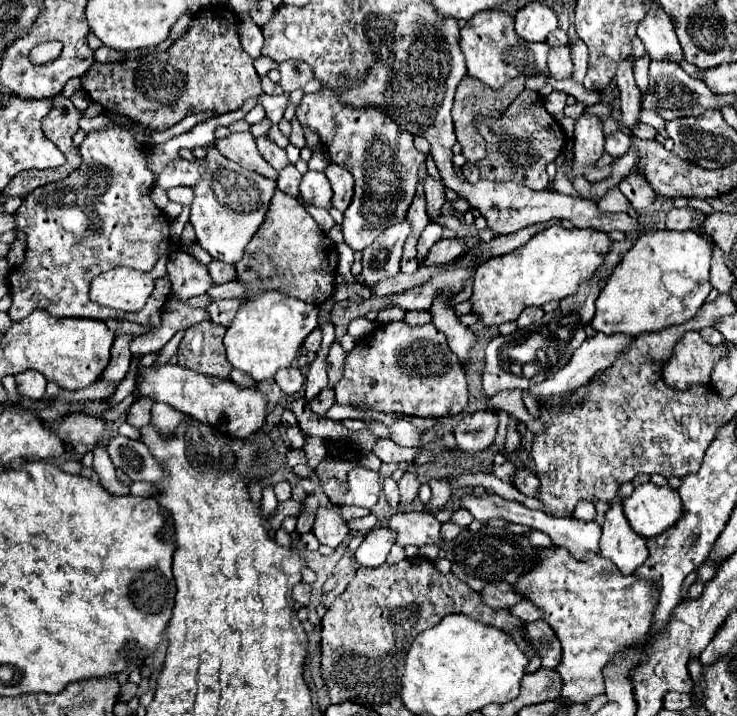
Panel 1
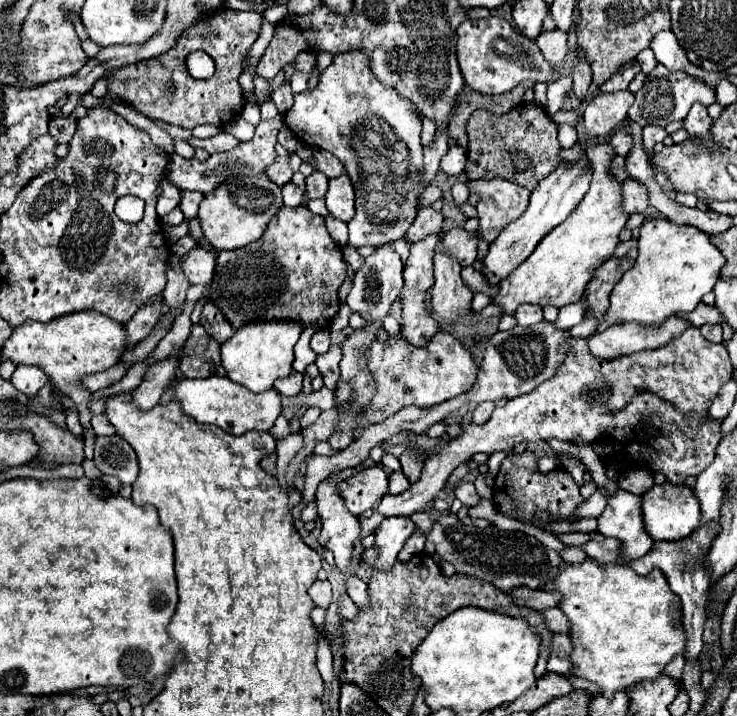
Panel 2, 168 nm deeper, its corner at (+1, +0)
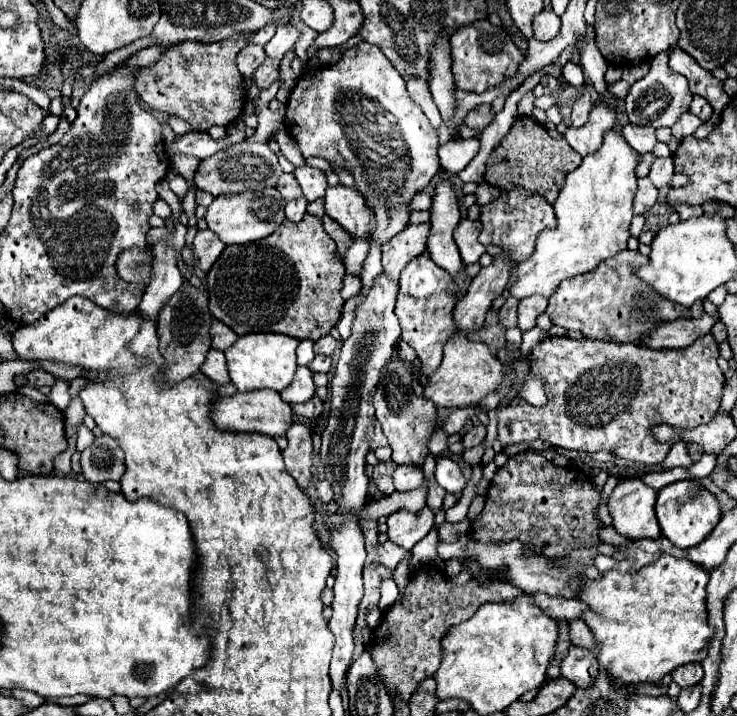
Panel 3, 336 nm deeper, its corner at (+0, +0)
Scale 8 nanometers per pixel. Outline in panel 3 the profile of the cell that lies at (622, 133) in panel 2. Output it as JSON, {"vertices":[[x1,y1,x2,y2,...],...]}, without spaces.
{"vertices":[[627,124,621,128,621,134,623,138,627,140,627,144,639,152,639,154,645,154,645,152,651,152,657,138,655,138,655,128,651,126,635,126,635,124]]}

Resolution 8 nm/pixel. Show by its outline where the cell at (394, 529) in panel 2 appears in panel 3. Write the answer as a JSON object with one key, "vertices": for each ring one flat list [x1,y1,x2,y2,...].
{"vertices":[[425,506,421,512,413,514,407,510,399,510,387,518,387,534,389,540,403,550,411,550,433,526,433,512]]}

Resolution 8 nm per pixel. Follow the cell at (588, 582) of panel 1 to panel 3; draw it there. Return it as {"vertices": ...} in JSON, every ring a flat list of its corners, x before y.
{"vertices":[[669,554,641,568,635,576,629,574,629,568,631,562,619,562,617,568,603,572,597,580,585,578,577,598,587,602,589,608,581,618,595,636,599,670,605,670,613,684,659,684,677,666,703,662,707,656,713,638,713,628,707,624,705,612,709,572]]}

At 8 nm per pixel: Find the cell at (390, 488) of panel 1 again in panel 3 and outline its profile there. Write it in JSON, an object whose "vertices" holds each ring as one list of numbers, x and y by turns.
{"vertices":[[397,466,393,472,393,482,395,482,395,490,407,492,421,486,423,472,421,468,413,468,413,466]]}

